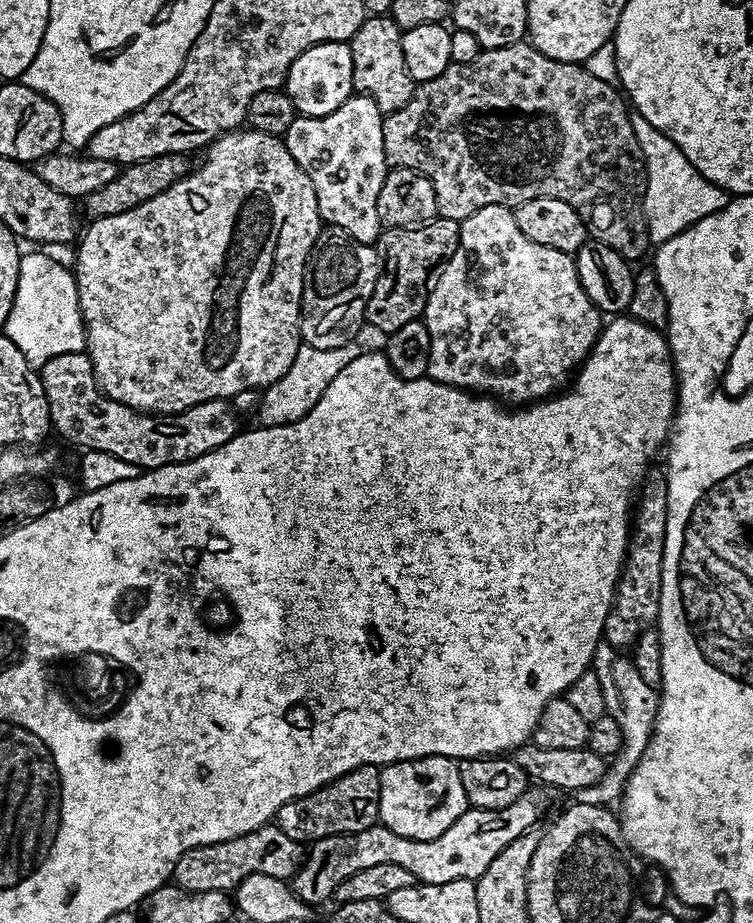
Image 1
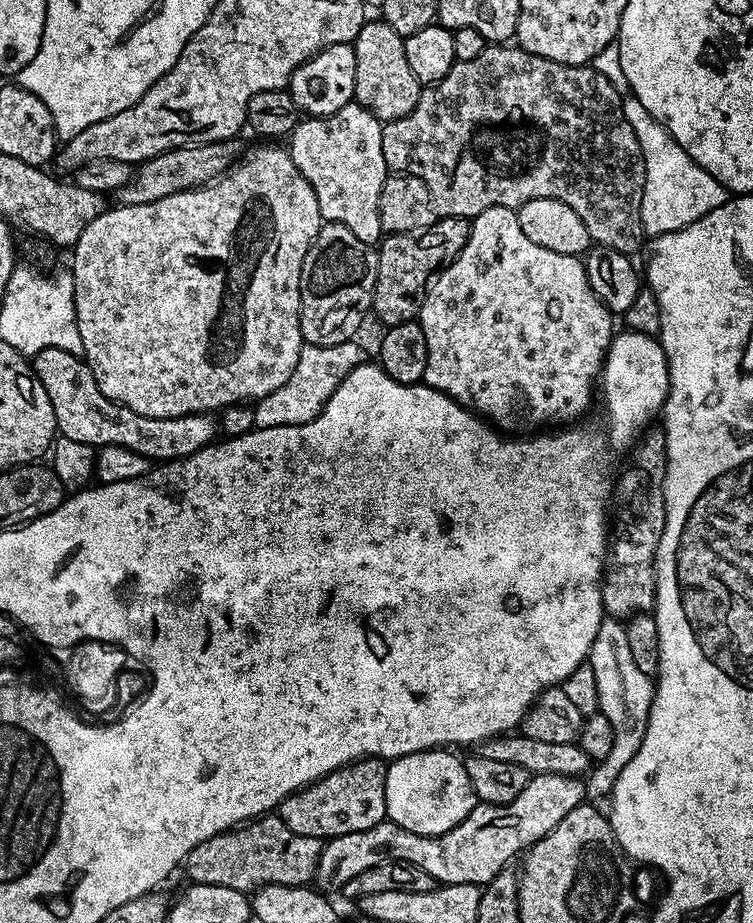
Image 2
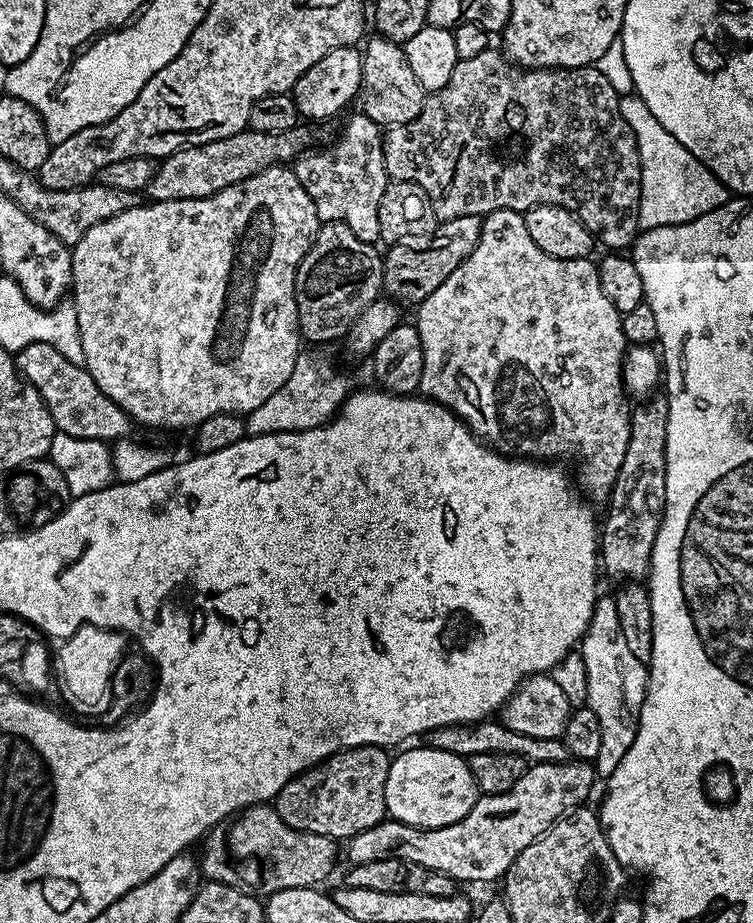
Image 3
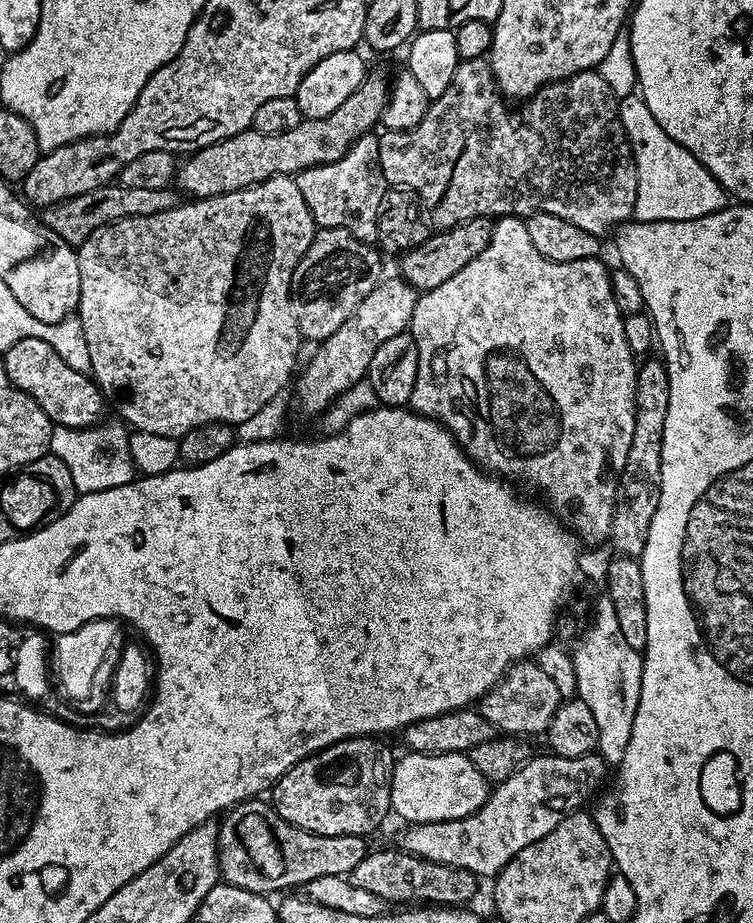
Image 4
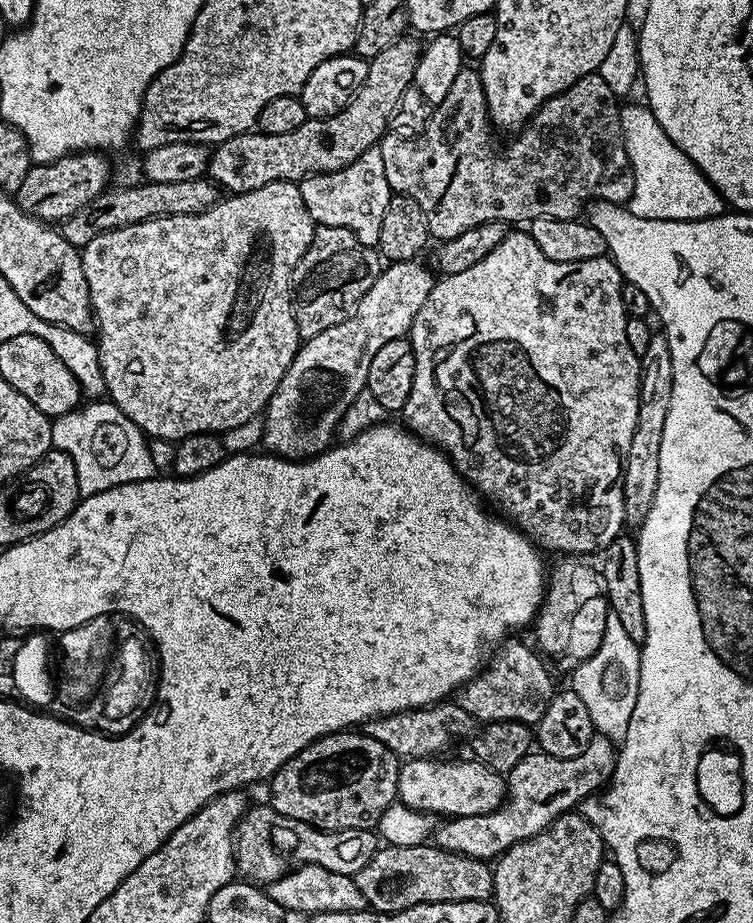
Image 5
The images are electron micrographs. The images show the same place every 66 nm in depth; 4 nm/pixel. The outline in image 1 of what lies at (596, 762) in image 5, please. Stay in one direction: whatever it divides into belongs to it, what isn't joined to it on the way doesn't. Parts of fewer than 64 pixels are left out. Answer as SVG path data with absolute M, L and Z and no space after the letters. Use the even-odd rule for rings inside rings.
M525 794L518 798L518 802L510 802L510 806L502 810L469 807L458 818L458 822L450 826L450 830L433 840L402 838L379 822L366 830L317 840L307 849L303 864L295 876L291 877L292 893L310 906L317 906L323 900L331 901L335 897L338 882L350 878L350 874L358 874L358 870L378 866L378 862L394 862L394 866L403 866L421 884L476 881L482 874L486 874L486 866L490 866L490 862L494 862L494 858L498 858L498 854L502 854L502 850L506 850L506 846L510 846L514 838L537 827L536 819L539 818L544 804L532 795Z

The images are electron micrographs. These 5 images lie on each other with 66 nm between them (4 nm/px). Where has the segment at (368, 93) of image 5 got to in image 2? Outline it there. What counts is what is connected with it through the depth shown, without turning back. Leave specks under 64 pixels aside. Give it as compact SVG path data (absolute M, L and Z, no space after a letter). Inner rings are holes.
M230 139L214 144L190 144L186 148L171 148L169 152L163 152L143 161L133 171L130 182L126 182L114 194L115 203L142 206L146 202L158 202L158 198L166 198L170 194L178 194L197 186L210 184L220 179L229 168L233 167L237 159L236 143L235 139Z

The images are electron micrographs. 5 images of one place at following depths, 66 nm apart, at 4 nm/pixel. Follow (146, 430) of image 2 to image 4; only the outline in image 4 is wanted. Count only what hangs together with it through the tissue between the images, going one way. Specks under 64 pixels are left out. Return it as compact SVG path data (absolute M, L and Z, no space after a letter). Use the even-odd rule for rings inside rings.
M22 338L2 352L2 362L10 382L19 392L25 392L42 406L53 425L72 428L88 428L99 425L106 408L106 397L89 373L79 373L59 357L42 338Z

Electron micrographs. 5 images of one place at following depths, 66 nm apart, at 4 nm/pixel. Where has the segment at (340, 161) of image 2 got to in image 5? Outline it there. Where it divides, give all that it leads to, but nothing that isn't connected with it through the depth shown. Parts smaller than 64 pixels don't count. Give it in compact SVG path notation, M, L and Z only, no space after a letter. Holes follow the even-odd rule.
M379 147L366 150L362 158L350 162L342 170L319 172L316 176L305 176L299 181L302 202L310 210L310 218L325 228L350 230L366 246L376 248L378 233L382 231L382 214L393 196L392 187L386 182L386 166L382 166Z

